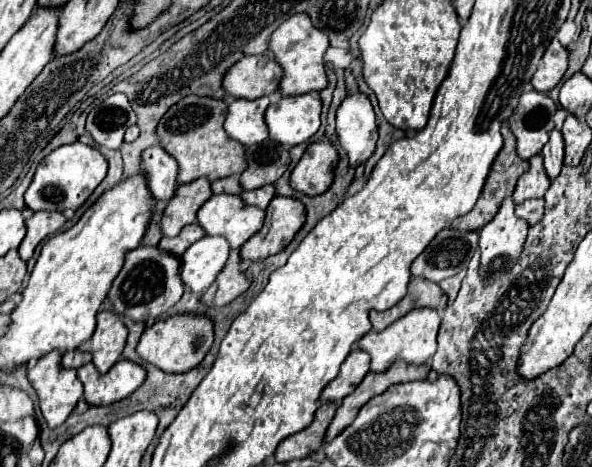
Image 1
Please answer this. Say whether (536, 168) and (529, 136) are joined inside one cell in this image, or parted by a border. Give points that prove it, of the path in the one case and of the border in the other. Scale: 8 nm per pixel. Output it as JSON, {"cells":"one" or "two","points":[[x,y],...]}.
{"cells":"two","points":[[529,161],[531,158],[534,158],[537,154],[541,153]]}

